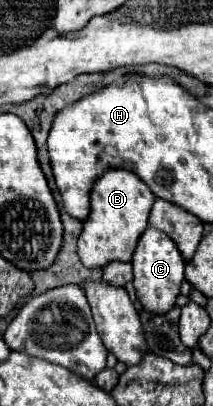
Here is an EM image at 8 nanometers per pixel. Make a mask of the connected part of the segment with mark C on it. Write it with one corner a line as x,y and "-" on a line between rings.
149,226
137,242
131,264
133,264
133,276
135,276
133,278
135,292
143,308
157,314
165,314
167,310
171,310
175,304
175,298
179,296
179,286
183,282
183,268
185,268
183,256
179,254
179,248
171,242
171,238
167,238
167,234
163,234
161,230
155,230
153,226

